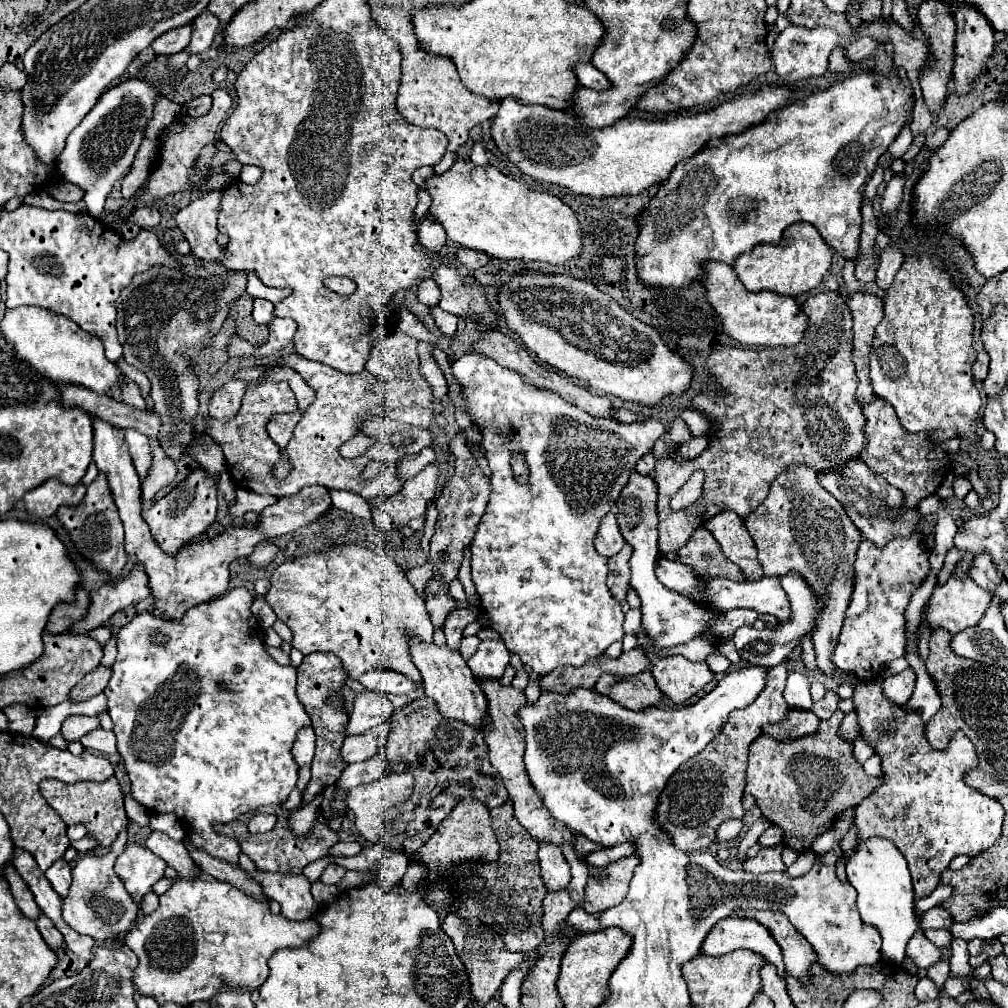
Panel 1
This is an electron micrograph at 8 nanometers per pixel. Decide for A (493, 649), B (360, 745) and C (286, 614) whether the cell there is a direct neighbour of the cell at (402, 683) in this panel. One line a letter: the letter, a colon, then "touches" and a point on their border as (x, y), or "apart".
A: apart
B: apart
C: touches (390, 669)

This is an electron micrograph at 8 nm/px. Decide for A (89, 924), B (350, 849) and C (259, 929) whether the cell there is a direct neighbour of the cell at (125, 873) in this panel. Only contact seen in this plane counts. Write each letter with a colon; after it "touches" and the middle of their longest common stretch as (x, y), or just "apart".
A: touches (122, 880)
B: apart
C: touches (156, 854)

